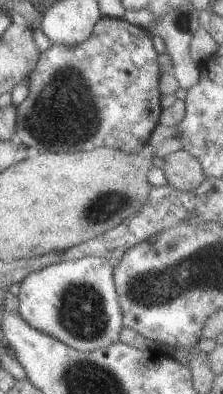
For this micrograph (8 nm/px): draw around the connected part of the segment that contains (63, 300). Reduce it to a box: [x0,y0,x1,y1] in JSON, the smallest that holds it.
[17,256,121,352]

